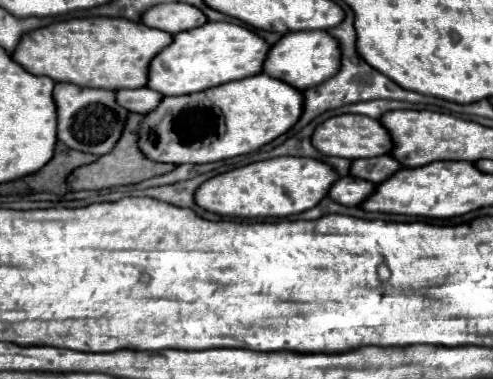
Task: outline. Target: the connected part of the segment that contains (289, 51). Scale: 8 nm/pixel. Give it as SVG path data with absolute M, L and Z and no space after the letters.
M327 31L287 33L269 49L263 71L273 79L293 85L299 91L309 89L311 85L319 85L319 81L325 81L339 71L339 43Z

